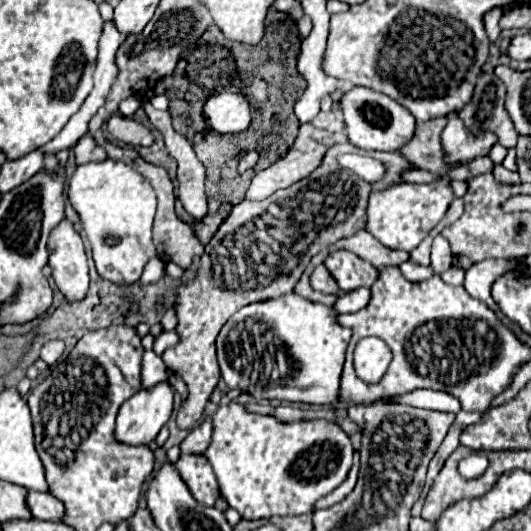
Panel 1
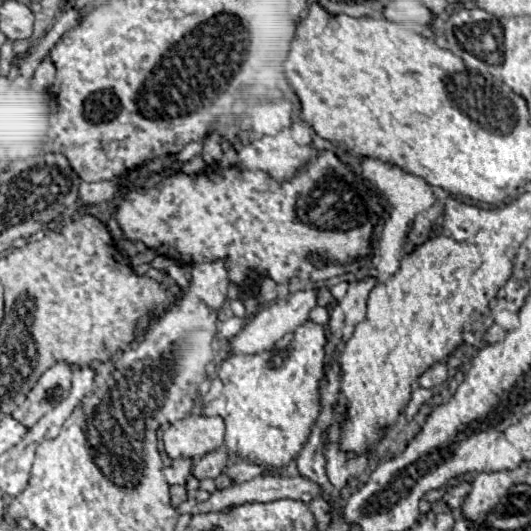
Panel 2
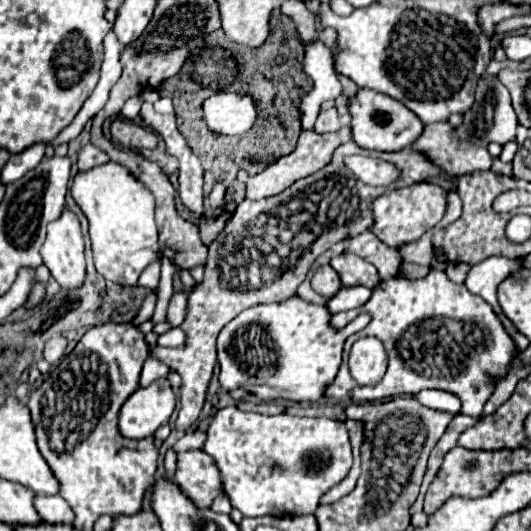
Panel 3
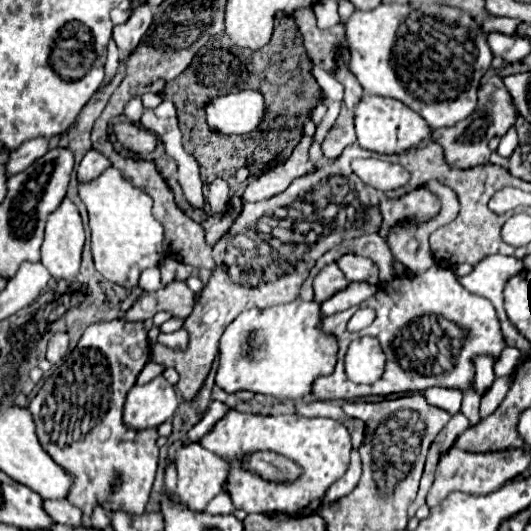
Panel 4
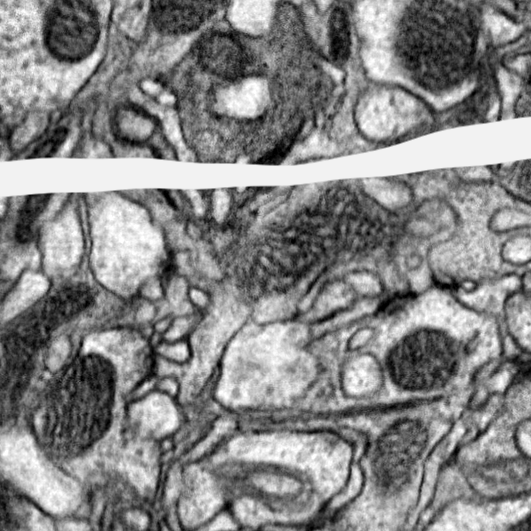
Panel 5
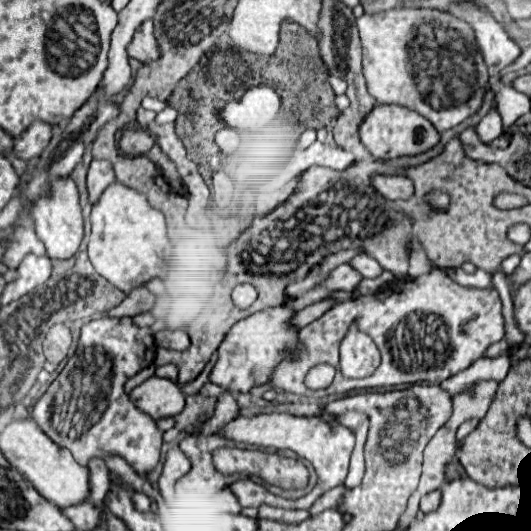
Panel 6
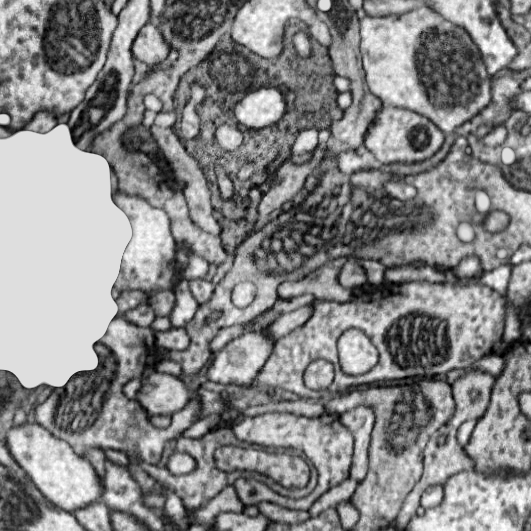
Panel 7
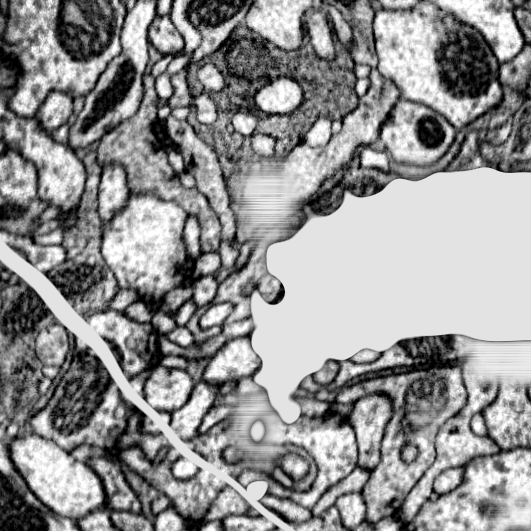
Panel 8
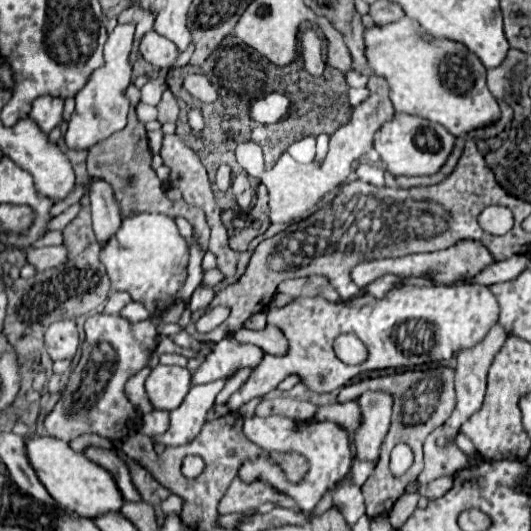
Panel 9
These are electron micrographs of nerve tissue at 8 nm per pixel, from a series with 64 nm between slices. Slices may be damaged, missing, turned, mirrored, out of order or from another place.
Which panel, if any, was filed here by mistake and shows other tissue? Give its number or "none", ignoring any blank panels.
2

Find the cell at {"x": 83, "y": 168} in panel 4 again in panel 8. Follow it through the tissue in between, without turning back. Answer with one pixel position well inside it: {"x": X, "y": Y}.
{"x": 113, "y": 193}

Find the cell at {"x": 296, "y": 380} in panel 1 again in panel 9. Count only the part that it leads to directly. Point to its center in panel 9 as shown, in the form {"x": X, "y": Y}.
{"x": 229, "y": 357}

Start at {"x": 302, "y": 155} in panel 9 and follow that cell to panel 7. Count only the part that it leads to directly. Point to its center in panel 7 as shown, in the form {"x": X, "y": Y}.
{"x": 306, "y": 143}

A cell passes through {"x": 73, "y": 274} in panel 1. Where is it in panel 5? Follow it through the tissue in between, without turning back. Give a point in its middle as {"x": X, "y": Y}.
{"x": 62, "y": 238}

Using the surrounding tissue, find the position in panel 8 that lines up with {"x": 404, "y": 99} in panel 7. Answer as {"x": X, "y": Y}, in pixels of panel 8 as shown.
{"x": 415, "y": 90}

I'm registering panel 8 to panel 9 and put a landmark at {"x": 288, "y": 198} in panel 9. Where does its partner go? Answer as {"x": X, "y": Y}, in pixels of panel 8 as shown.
{"x": 303, "y": 186}

